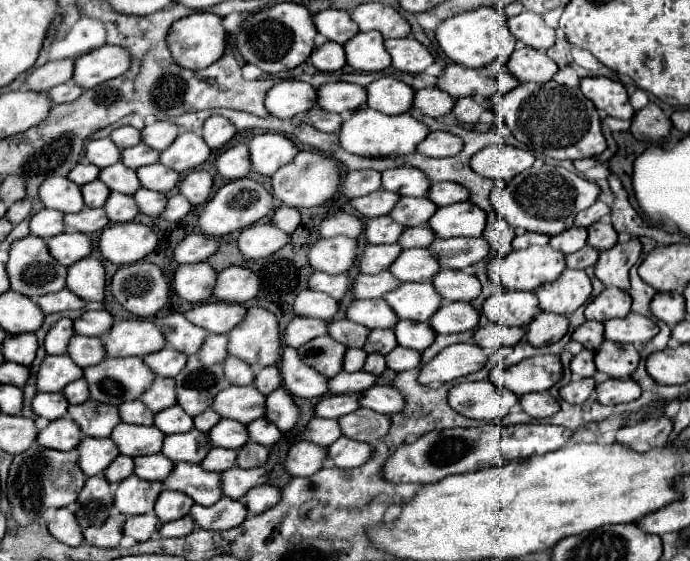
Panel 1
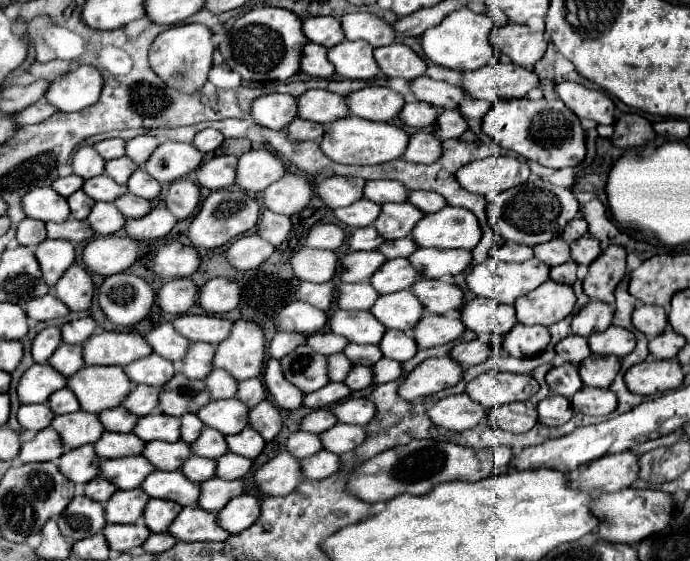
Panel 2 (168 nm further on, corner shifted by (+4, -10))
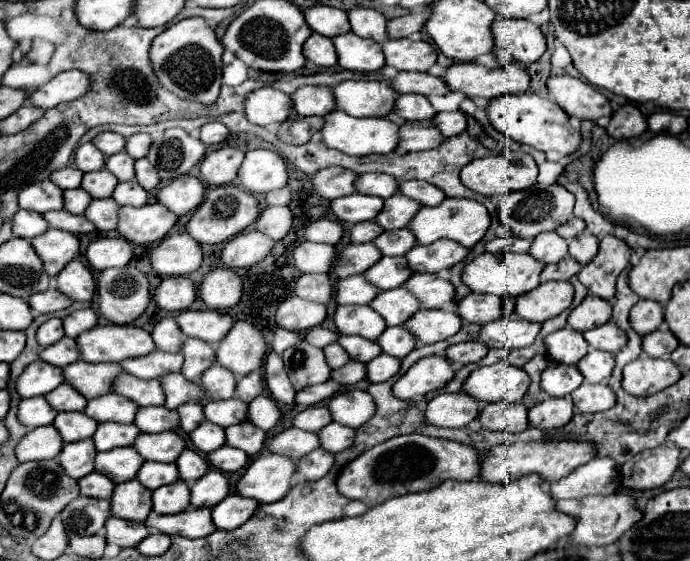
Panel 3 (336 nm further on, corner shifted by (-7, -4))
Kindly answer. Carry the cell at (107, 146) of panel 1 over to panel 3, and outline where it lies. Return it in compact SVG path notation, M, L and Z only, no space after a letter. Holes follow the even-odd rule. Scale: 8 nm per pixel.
M84 143L76 149L76 163L78 163L78 169L88 173L88 171L100 171L104 169L104 161L106 161L106 155L96 149L94 143Z

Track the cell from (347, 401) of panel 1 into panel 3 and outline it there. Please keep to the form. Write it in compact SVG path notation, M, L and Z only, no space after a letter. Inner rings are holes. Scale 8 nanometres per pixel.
M308 407L306 411L298 413L294 419L294 427L318 433L322 427L332 423L332 415L328 407Z

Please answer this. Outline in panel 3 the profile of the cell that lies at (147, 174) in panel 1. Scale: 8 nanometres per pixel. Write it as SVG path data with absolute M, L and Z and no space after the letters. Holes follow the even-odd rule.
M138 159L136 161L136 181L146 189L146 191L154 191L160 183L160 177L154 169L154 165L148 159Z

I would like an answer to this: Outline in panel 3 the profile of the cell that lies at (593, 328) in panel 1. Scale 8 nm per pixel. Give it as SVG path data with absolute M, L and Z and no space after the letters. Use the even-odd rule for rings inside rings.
M560 329L544 339L548 357L558 363L576 365L588 353L588 341L576 329Z

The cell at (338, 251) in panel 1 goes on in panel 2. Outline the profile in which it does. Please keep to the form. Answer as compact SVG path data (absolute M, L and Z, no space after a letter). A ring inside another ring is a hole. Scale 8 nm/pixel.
M303 247L291 257L291 267L297 279L325 283L335 275L337 255L325 249L309 249Z

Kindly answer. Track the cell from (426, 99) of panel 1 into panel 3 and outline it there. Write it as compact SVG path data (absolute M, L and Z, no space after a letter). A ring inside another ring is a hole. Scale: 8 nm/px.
M400 95L394 111L406 121L430 121L436 115L436 109L424 95Z

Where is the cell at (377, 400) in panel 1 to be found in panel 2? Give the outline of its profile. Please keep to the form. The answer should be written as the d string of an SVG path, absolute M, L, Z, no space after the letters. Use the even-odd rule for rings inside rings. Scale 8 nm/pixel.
M345 399L333 405L331 411L333 415L337 415L337 421L341 423L365 427L375 415L375 405L369 399Z

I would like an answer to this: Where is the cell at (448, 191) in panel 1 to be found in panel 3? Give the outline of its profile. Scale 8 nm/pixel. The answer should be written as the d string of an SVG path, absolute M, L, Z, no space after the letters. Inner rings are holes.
M402 181L400 193L430 207L436 207L446 199L446 195L438 187L430 185L428 181Z

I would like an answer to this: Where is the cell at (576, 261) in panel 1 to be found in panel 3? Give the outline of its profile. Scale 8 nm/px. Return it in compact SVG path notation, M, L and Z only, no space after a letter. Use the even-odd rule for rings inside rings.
M566 257L564 261L560 263L554 263L554 265L546 265L544 267L544 277L542 281L550 281L550 279L570 279L574 275L580 273L580 263L574 261L572 257Z

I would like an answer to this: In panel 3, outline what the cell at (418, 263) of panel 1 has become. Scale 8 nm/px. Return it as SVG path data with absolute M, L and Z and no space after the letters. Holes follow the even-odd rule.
M382 257L364 275L380 291L386 291L386 289L396 289L396 287L404 285L412 277L412 273L414 271L410 269L410 265L404 257Z

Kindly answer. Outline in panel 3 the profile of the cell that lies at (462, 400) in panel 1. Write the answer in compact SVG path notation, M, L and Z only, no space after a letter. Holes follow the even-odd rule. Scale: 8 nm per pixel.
M440 393L424 411L426 421L436 427L466 427L480 415L480 403L468 393Z

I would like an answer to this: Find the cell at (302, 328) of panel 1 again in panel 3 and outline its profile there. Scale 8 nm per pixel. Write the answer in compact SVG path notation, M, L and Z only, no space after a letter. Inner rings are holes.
M276 329L272 349L274 349L276 353L284 353L288 347L300 343L302 339L304 339L302 333L292 333L292 331L288 331L288 329Z

